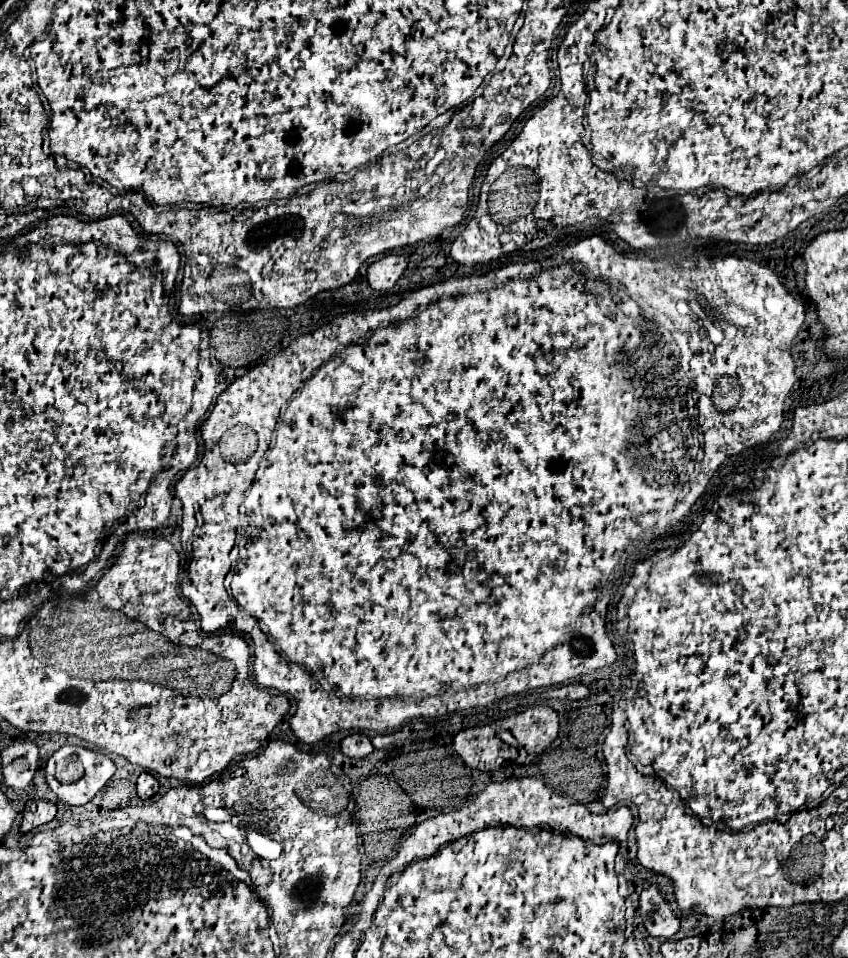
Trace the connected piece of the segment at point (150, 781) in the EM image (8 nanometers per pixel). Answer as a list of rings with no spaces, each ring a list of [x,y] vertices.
[[[143,772],[139,776],[139,780],[137,780],[137,794],[139,794],[141,800],[149,800],[157,792],[157,788],[159,788],[159,784],[157,784],[157,780],[155,780],[153,774]]]

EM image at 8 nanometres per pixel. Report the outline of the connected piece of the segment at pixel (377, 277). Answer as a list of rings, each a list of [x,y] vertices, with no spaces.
[[[387,254],[379,260],[375,260],[367,268],[367,282],[373,290],[391,290],[405,268],[407,268],[407,258],[405,256]]]

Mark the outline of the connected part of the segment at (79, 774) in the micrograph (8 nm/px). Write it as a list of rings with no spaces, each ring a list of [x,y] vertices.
[[[63,746],[59,748],[45,764],[45,780],[49,788],[55,792],[55,796],[69,804],[69,806],[83,806],[87,804],[115,774],[115,764],[109,756],[89,750],[83,746]]]

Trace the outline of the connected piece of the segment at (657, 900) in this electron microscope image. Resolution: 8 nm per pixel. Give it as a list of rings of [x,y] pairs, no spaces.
[[[651,884],[641,892],[639,910],[643,924],[651,936],[671,938],[679,930],[679,918],[673,914],[657,884]]]

